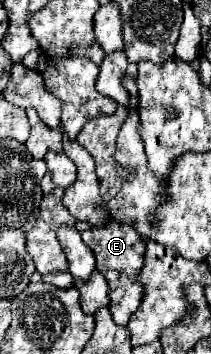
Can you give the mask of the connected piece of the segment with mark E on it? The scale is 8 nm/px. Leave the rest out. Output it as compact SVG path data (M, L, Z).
M110 219L106 227L90 227L82 233L82 241L94 251L96 257L96 269L106 277L110 287L110 313L116 323L126 325L132 313L140 307L140 301L144 297L144 289L138 283L138 273L144 265L144 251L146 243L144 237L140 237L134 227L128 227L124 223L116 223Z

